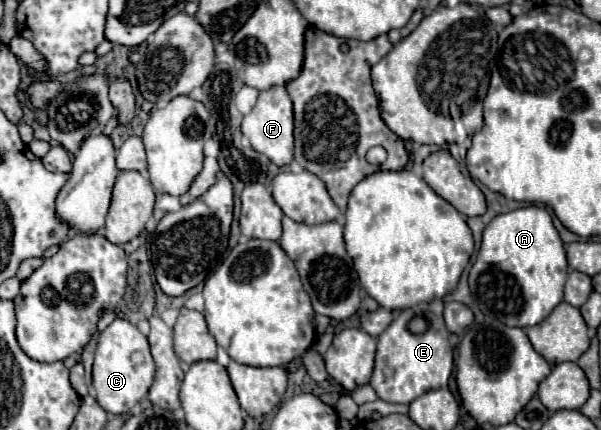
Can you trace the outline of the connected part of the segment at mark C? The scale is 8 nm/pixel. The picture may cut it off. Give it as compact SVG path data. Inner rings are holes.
M115 318L101 332L97 342L95 364L93 364L93 388L97 402L101 404L103 410L111 414L125 414L147 396L153 376L155 376L155 362L149 352L147 338L129 320Z

